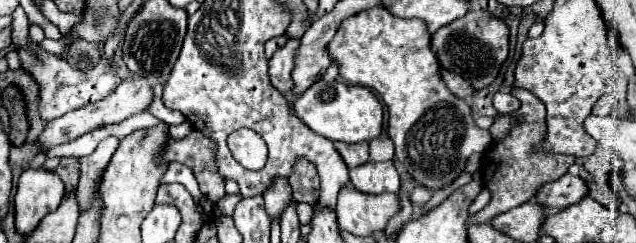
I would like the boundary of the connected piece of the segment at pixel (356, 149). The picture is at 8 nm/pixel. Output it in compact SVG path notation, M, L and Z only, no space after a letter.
M334 142L334 148L344 158L344 162L346 162L348 168L356 168L356 166L368 162L368 144L366 142L360 142L360 144Z

